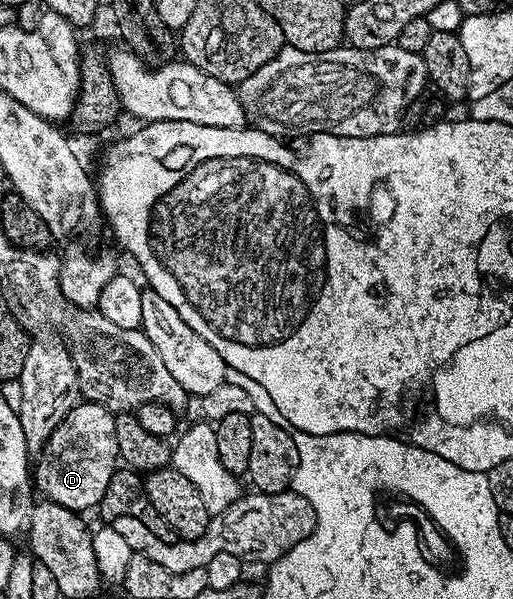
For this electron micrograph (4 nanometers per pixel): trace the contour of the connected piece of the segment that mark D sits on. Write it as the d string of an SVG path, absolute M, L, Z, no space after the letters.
M79 402L71 410L71 412L64 417L63 421L56 426L56 430L52 431L52 436L48 438L46 448L37 457L38 465L34 464L32 468L32 484L35 489L38 488L43 492L45 499L52 504L59 504L64 506L68 510L77 512L79 514L85 513L85 508L90 510L97 509L99 502L104 498L104 490L108 490L108 482L112 482L112 474L115 468L119 467L120 457L118 454L118 443L116 442L116 426L114 425L115 413L111 412L110 409L100 406L99 404L92 404L89 402Z

